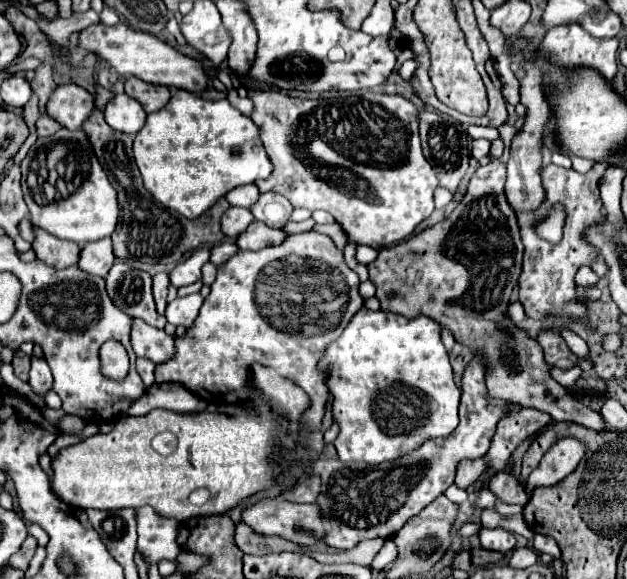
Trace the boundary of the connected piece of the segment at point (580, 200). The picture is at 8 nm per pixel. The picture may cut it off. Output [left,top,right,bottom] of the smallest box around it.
[517,163,609,319]

